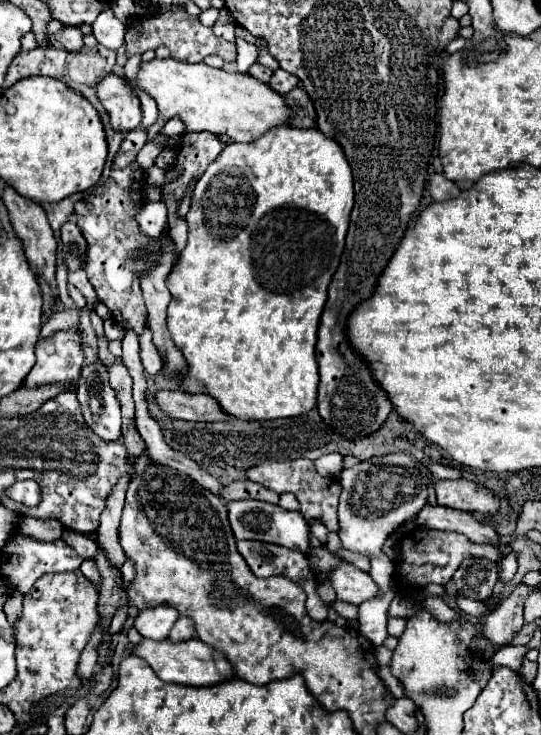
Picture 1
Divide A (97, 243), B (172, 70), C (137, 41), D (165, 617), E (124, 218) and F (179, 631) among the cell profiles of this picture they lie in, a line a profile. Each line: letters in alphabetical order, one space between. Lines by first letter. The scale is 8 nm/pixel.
A E
B
C
D
F

